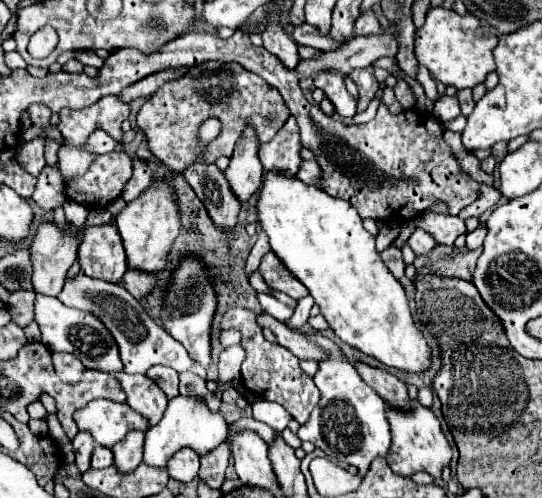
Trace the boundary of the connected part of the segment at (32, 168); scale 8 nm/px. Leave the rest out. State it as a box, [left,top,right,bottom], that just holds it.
[16,139,46,177]

